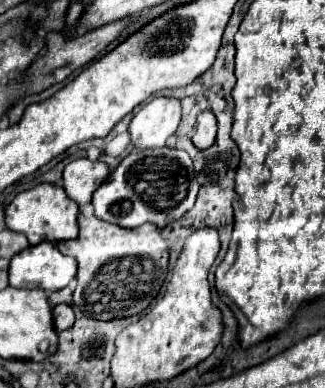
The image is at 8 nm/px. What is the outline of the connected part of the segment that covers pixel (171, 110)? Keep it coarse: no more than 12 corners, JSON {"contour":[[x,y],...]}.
{"contour":[[155,97],[131,125],[137,149],[163,147],[177,131],[181,103]]}

